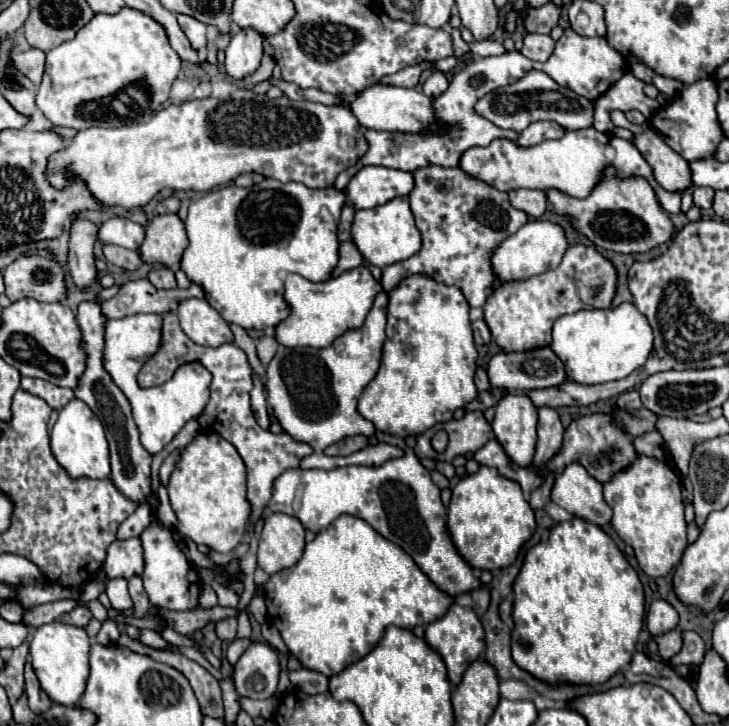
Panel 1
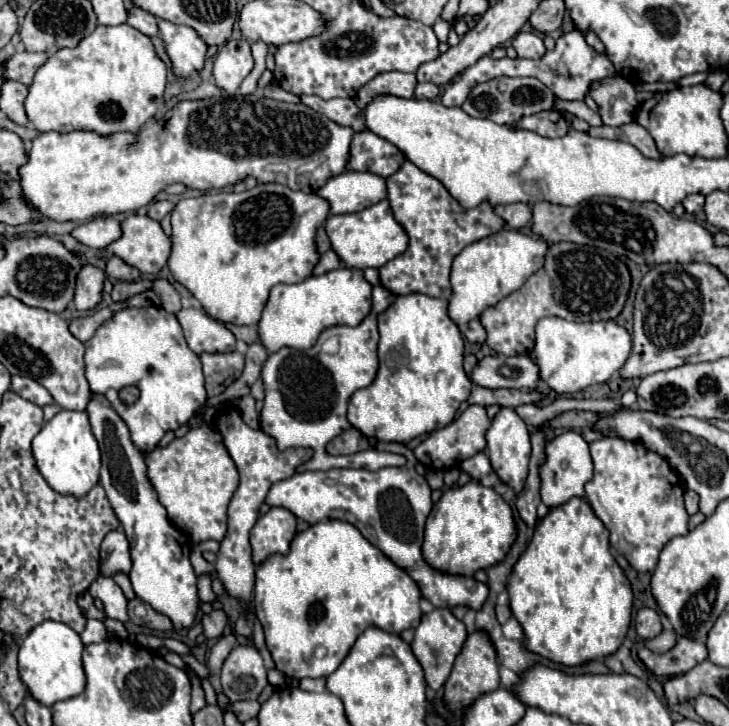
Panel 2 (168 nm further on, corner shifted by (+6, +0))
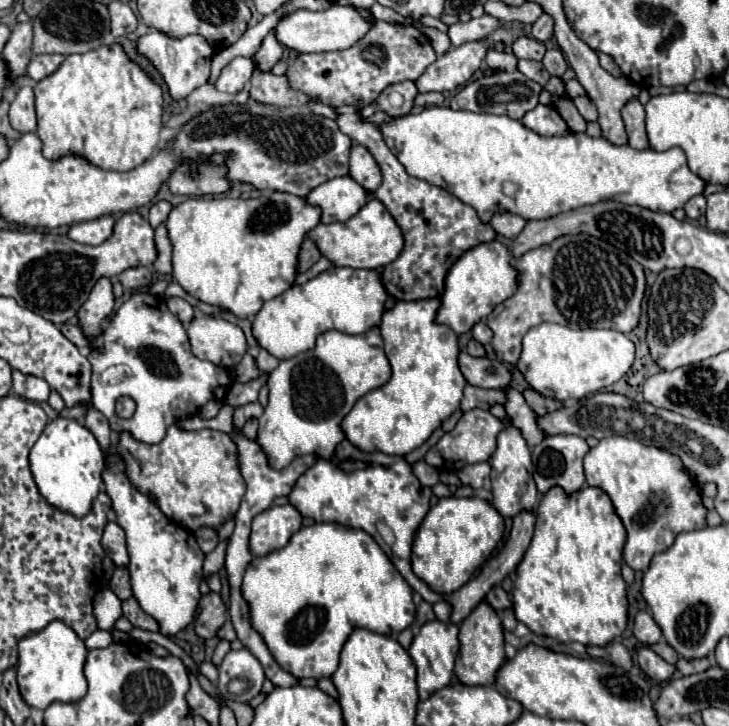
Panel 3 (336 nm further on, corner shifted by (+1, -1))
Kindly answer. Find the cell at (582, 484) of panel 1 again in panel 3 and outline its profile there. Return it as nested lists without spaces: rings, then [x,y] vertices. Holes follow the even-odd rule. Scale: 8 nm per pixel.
[[[545,436],[541,444],[537,444],[531,452],[533,456],[533,478],[537,482],[537,490],[545,494],[551,486],[561,486],[565,492],[577,492],[585,484],[583,474],[583,456],[589,452],[589,446],[579,436]]]

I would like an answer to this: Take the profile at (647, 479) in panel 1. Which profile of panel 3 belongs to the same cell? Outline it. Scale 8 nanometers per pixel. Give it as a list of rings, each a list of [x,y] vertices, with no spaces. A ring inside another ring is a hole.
[[[611,436],[603,438],[587,452],[583,468],[587,484],[609,494],[627,528],[623,560],[633,570],[645,570],[649,560],[655,554],[665,552],[677,534],[707,526],[707,508],[703,506],[695,480],[685,470],[681,458],[667,450],[645,446],[639,440],[625,436]]]

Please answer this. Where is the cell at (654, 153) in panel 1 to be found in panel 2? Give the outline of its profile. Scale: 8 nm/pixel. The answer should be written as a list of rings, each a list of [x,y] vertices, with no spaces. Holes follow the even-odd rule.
[[[628,123],[628,125],[620,125],[620,127],[590,127],[588,131],[592,137],[602,137],[602,139],[618,139],[618,141],[628,141],[630,145],[634,145],[644,157],[650,159],[662,159],[660,151],[656,149],[656,143],[652,139],[652,135],[638,123]]]

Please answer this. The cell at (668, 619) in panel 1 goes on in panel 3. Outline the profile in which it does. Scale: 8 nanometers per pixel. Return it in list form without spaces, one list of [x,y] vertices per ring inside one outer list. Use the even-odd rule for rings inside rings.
[[[641,610],[641,612],[637,612],[637,616],[635,616],[633,636],[635,636],[641,644],[651,646],[651,644],[655,644],[655,642],[661,638],[661,628],[657,628],[657,624],[655,624],[655,620],[651,618],[649,612]]]

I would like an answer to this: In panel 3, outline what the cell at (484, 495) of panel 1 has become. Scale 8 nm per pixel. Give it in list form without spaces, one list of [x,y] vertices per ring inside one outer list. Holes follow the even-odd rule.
[[[441,498],[427,512],[415,534],[413,572],[437,594],[455,592],[491,556],[503,536],[503,528],[503,516],[483,498]]]

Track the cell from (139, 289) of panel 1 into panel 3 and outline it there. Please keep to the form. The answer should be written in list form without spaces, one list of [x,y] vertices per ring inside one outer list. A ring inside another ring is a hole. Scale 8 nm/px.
[[[61,324],[59,326],[59,330],[61,330],[61,334],[67,338],[67,340],[71,340],[77,348],[79,348],[79,352],[83,354],[83,356],[89,356],[89,342],[85,340],[85,336],[83,336],[83,332],[81,332],[81,328],[77,326],[77,324]]]

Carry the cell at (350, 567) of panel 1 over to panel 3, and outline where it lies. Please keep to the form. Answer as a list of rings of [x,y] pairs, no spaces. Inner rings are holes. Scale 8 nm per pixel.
[[[313,524],[297,530],[285,548],[253,558],[245,570],[241,594],[249,606],[249,622],[261,634],[269,652],[297,678],[329,678],[339,664],[339,652],[355,628],[367,628],[377,634],[397,636],[413,624],[413,590],[393,568],[379,544],[363,530],[339,524]]]

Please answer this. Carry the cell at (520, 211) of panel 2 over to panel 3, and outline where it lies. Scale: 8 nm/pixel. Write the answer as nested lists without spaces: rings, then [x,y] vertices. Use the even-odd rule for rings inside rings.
[[[495,214],[491,218],[491,228],[503,238],[515,238],[523,230],[525,224],[527,220],[517,214]]]

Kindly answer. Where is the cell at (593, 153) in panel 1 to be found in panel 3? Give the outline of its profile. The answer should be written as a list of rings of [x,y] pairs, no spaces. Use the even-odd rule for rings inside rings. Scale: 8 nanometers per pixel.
[[[431,106],[421,114],[399,116],[393,122],[383,124],[381,134],[389,150],[401,160],[411,176],[429,180],[429,184],[437,184],[439,188],[453,192],[453,196],[477,210],[477,216],[483,224],[487,224],[495,212],[519,214],[525,220],[545,220],[561,212],[569,212],[603,200],[635,204],[653,212],[669,214],[677,208],[683,208],[683,204],[691,196],[701,194],[705,188],[705,182],[689,170],[685,152],[681,148],[669,148],[665,152],[633,150],[629,146],[613,146],[605,138],[591,138],[587,134],[573,132],[569,136],[545,138],[525,128],[519,120],[487,112]],[[505,182],[513,182],[517,186],[517,192],[513,196],[507,196],[503,192]]]

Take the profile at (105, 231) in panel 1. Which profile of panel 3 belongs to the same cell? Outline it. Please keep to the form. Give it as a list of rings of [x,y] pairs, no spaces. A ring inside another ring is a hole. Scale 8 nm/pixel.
[[[101,216],[97,220],[91,222],[79,222],[69,226],[67,236],[79,244],[89,244],[89,246],[97,246],[101,242],[105,242],[111,232],[113,232],[113,224],[115,220],[111,216]]]

